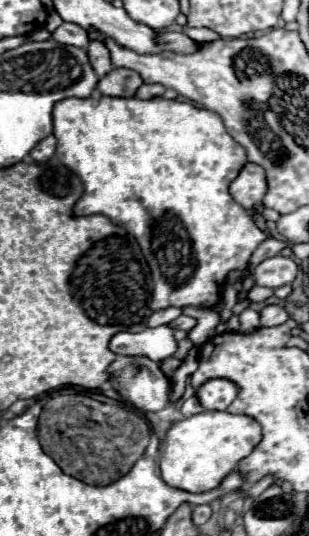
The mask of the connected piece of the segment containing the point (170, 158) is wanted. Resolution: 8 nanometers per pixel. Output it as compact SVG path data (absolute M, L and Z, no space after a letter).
M103 96L97 104L93 104L91 98L85 98L85 100L67 98L67 100L57 102L57 106L53 108L53 134L57 138L57 158L81 178L83 188L85 188L83 196L77 200L77 204L73 208L75 216L89 216L89 214L109 216L113 224L119 224L121 228L131 232L135 236L135 240L139 240L139 246L143 248L143 256L145 256L145 260L151 268L151 278L155 280L153 282L155 284L153 286L153 302L151 302L153 310L161 310L161 308L169 308L169 306L177 306L177 308L185 308L185 306L213 308L223 298L223 288L225 288L225 282L227 282L227 274L231 270L245 270L253 250L267 238L267 234L261 232L255 226L255 222L247 216L247 212L229 194L229 184L237 178L241 168L247 164L247 156L245 156L245 148L241 144L237 144L227 134L221 118L215 112L195 108L187 102L165 100L165 98L139 100L139 98L109 98L109 96Z

